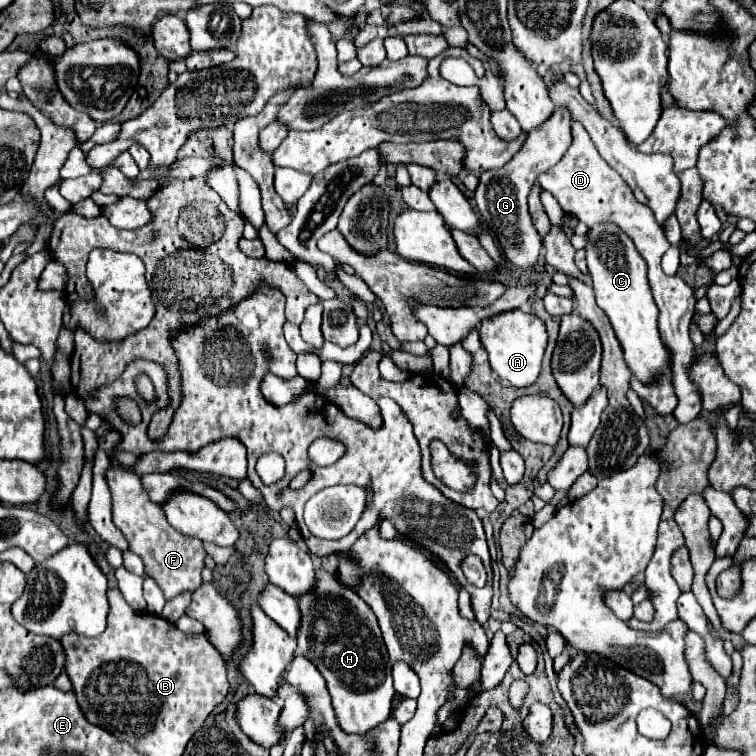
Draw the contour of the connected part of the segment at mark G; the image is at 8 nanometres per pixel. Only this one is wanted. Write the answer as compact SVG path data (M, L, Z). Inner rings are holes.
M557 107L553 115L543 125L539 125L539 129L533 129L529 133L521 153L517 153L503 167L489 169L479 177L475 201L479 207L481 219L485 221L487 229L497 235L505 257L517 267L533 267L543 249L541 235L533 229L531 215L527 211L529 189L533 187L539 173L551 169L565 155L565 151L569 149L569 143L571 143L571 113L567 107Z

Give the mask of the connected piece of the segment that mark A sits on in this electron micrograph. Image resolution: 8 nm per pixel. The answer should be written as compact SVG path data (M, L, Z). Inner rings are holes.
M515 309L511 313L503 313L503 317L495 317L495 321L483 321L479 335L485 351L489 353L491 369L501 377L503 383L513 387L529 387L537 383L547 347L545 323L539 317Z

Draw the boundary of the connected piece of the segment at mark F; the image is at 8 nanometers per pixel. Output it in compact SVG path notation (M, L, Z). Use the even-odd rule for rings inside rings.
M111 465L107 473L109 491L113 497L113 523L127 537L131 551L143 559L145 569L161 587L163 597L169 601L185 591L195 591L201 585L201 571L205 569L207 553L203 549L203 543L195 537L181 535L169 525L163 507L149 499L137 473L123 469L121 465Z

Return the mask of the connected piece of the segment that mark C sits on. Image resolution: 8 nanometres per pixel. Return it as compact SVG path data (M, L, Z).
M597 223L587 231L585 253L597 305L607 313L633 375L641 381L653 381L655 377L667 373L669 351L663 345L657 329L659 309L655 309L655 301L647 285L647 265L637 253L631 237L625 235L615 223Z

